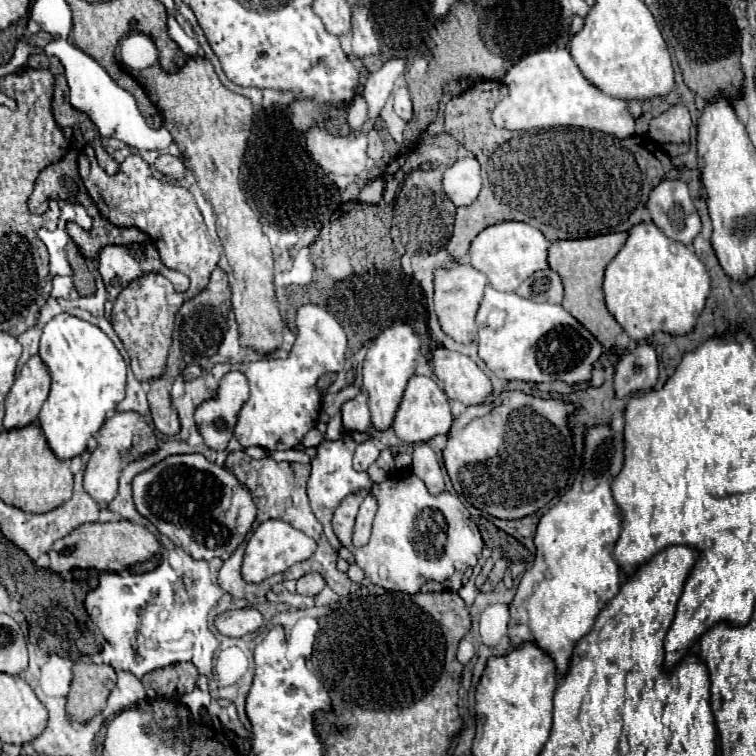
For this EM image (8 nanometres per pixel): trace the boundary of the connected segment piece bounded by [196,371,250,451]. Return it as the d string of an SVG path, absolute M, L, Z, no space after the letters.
M242 373L224 375L216 397L202 403L196 411L196 425L204 443L214 451L224 451L234 433L236 415L248 399L248 381Z

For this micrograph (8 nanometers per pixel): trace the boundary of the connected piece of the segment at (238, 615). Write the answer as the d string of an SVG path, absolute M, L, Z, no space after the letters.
M254 607L232 609L216 615L214 627L226 637L244 637L262 625L262 613Z

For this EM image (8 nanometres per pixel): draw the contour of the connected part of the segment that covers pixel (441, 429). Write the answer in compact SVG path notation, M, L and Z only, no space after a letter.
M424 375L410 377L406 391L402 395L402 403L398 405L398 411L392 421L392 429L396 431L396 435L406 443L424 443L434 435L448 433L452 421L454 419L446 401L446 393L430 377L424 377Z

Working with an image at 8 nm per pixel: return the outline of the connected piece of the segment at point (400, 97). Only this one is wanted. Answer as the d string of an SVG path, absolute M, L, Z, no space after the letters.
M400 87L394 93L394 111L396 111L396 115L400 119L412 121L412 117L414 117L414 113L412 113L412 101L410 101L410 95L408 95L406 87Z

